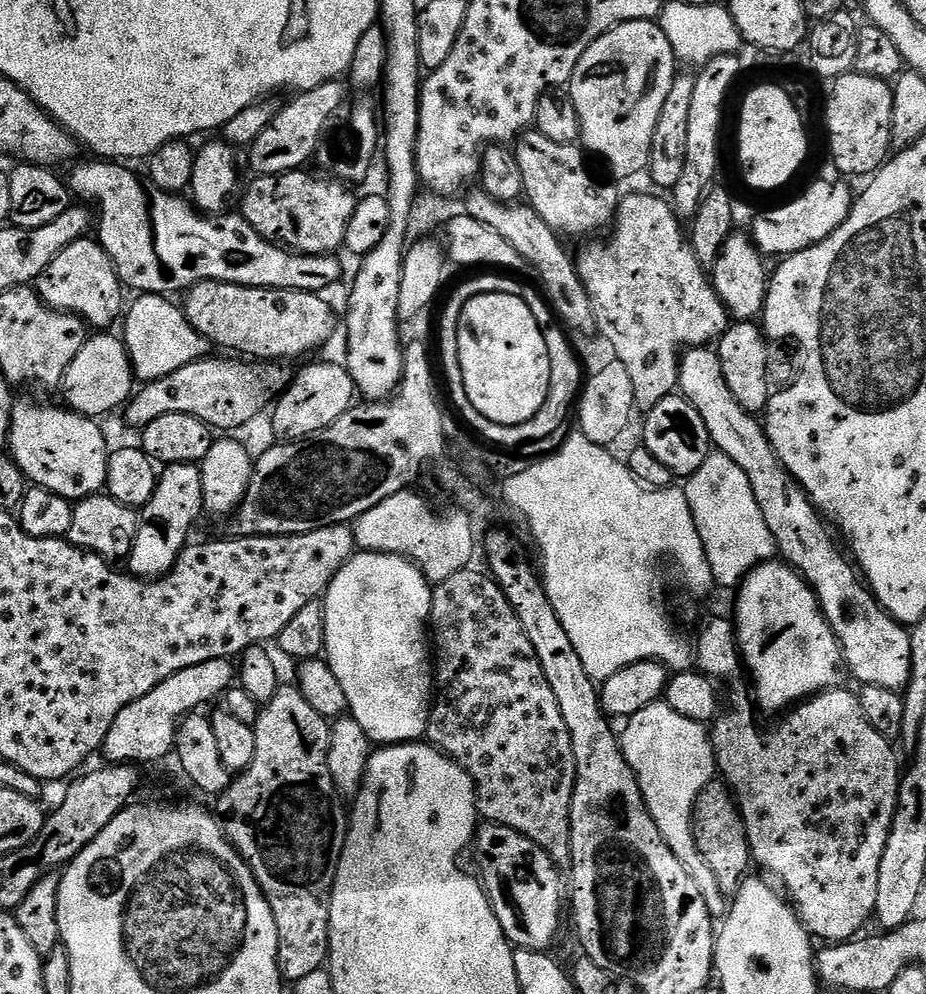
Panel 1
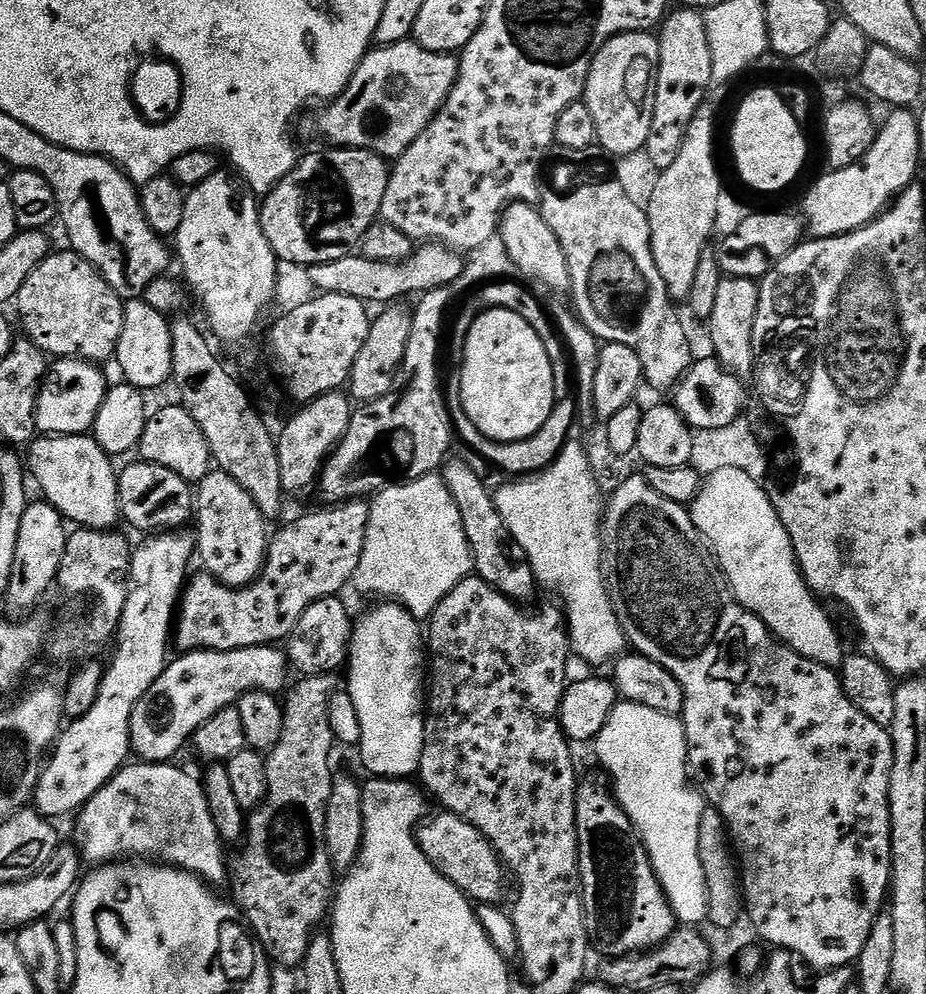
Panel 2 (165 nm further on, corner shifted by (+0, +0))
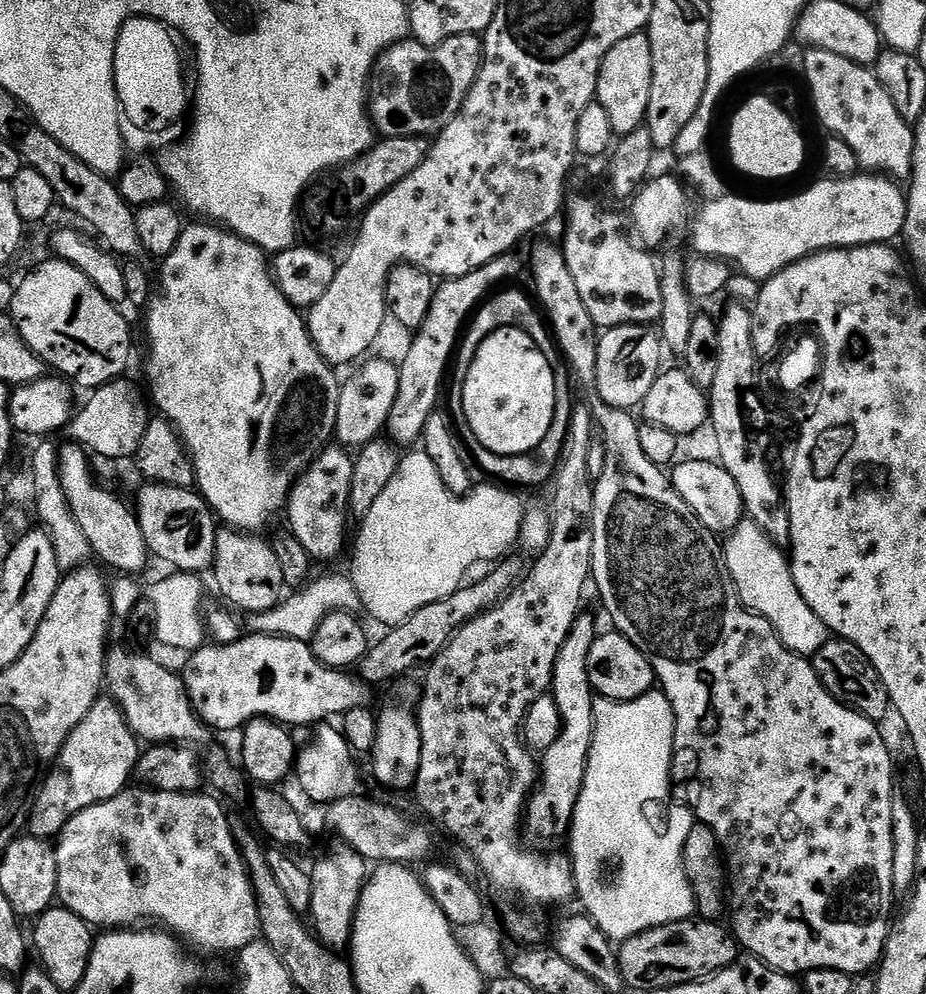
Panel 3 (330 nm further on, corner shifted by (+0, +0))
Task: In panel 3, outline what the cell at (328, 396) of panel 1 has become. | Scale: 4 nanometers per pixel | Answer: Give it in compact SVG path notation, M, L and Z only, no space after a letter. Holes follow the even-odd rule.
M343 446L323 448L312 465L297 478L288 496L286 517L287 531L292 533L312 556L313 561L336 560L344 552L344 543L349 543L348 520L350 521L350 481L354 479L354 456Z

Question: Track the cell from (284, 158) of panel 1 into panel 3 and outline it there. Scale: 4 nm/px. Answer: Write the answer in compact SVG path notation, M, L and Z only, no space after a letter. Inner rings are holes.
M470 34L446 38L446 42L433 48L422 46L411 38L405 38L393 48L387 48L376 59L368 85L368 115L373 129L384 138L435 137L464 105L464 99L478 78L483 58L481 37Z

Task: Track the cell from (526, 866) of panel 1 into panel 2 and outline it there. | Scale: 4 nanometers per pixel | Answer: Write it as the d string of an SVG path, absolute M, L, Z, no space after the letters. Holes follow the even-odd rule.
M437 811L437 816L429 815L420 821L415 834L416 844L420 847L420 852L426 854L426 858L430 863L438 869L442 875L450 882L454 882L454 886L458 886L464 891L465 896L477 905L495 904L499 905L504 896L504 876L506 880L506 869L500 863L500 857L492 849L492 844L478 829L470 822L466 822L462 818L458 818L453 812Z

